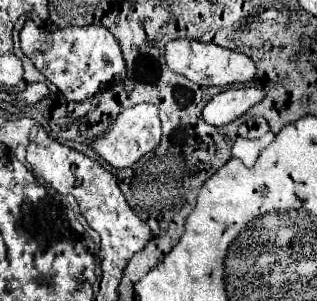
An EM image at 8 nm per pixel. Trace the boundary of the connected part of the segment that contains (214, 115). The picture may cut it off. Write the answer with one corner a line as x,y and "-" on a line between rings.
244,87
244,89
228,89
218,93
204,109
202,117
208,125
228,125
240,115
244,115
250,107
264,99
264,91
260,87

